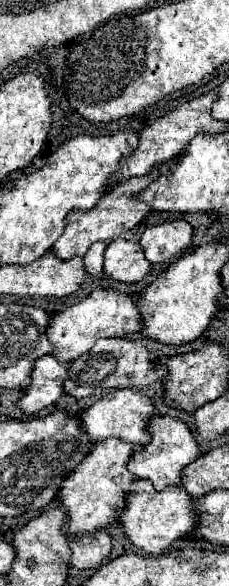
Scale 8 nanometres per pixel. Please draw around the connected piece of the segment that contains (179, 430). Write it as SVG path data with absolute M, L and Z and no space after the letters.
M154 416L154 420L150 420L150 424L148 424L148 432L150 432L150 442L132 452L126 468L136 478L150 480L154 484L154 488L164 490L166 486L178 484L182 468L186 468L192 460L196 460L200 456L198 442L196 442L192 430L184 422L170 418L170 416Z

